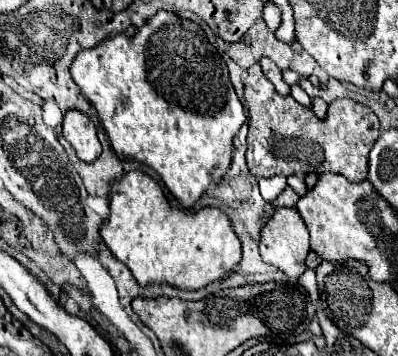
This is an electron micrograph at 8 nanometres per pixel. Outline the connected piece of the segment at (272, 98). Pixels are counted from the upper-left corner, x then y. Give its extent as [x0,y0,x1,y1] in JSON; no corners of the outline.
[244,62,380,182]

